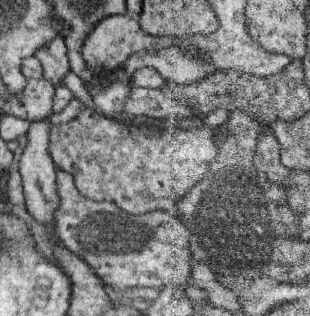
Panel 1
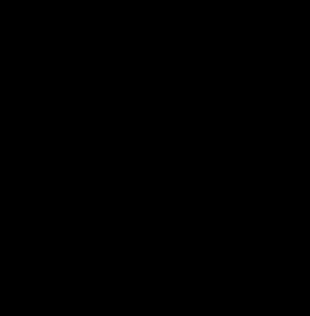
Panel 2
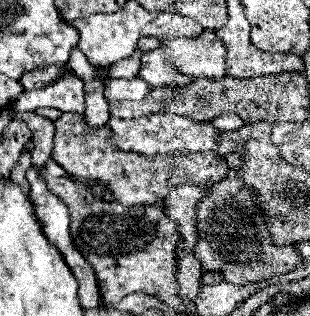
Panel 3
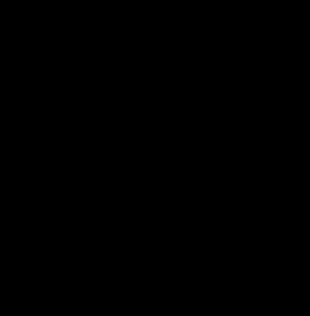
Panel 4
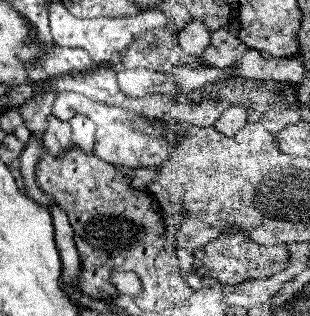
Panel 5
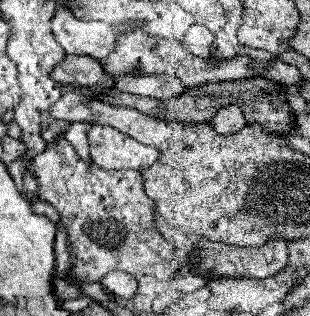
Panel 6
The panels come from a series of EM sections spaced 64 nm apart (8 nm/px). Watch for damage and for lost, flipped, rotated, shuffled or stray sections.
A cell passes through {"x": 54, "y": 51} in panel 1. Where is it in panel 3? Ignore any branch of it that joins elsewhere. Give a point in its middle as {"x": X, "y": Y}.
{"x": 67, "y": 96}

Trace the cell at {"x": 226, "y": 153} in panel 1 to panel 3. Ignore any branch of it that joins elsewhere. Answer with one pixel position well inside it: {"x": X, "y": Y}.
{"x": 234, "y": 239}

